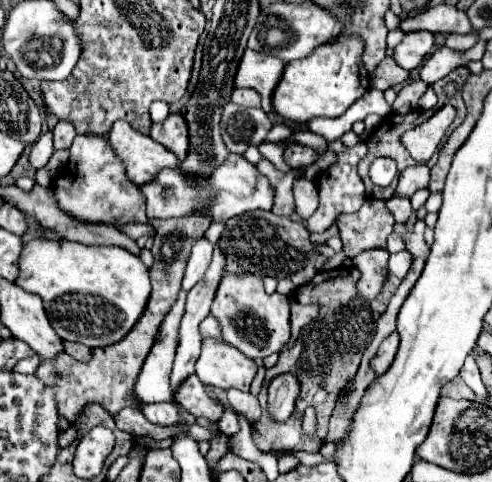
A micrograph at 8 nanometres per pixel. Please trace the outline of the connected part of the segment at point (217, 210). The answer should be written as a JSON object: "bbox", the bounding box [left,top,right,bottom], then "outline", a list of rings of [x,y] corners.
{"bbox":[138,154,272,222],"outline":[[[228,154],[226,162],[212,170],[210,176],[194,176],[186,174],[180,166],[164,168],[154,182],[138,186],[140,194],[146,202],[146,216],[148,218],[178,218],[178,216],[192,216],[200,214],[210,218],[210,222],[226,222],[232,216],[262,208],[272,208],[272,188],[270,182],[256,170],[256,164],[248,162],[242,154]]]}

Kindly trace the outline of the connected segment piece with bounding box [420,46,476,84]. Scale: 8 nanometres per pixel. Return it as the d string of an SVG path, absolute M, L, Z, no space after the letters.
M442 46L424 62L424 66L420 68L420 78L426 84L434 84L436 80L442 80L452 70L466 66L472 60L476 60L476 46L466 50L466 52L458 52L458 50L452 50L448 46Z

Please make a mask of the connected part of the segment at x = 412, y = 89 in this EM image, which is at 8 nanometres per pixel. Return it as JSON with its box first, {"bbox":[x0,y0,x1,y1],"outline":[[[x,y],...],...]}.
{"bbox":[392,80,426,115],"outline":[[[416,80],[412,84],[406,84],[392,104],[392,111],[396,114],[406,115],[417,108],[420,96],[426,92],[426,84],[422,80]]]}

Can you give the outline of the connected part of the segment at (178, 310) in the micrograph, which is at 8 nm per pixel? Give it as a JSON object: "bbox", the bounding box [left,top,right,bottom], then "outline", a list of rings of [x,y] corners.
{"bbox":[134,292,186,404],"outline":[[[180,292],[178,300],[174,302],[174,306],[170,308],[170,312],[164,316],[160,328],[158,328],[158,338],[142,366],[142,372],[136,380],[134,386],[134,396],[138,396],[140,404],[152,404],[152,402],[174,402],[172,390],[170,390],[170,372],[172,372],[172,362],[174,362],[174,354],[178,348],[178,330],[180,330],[180,320],[182,320],[182,312],[184,312],[184,302],[186,302],[186,292]]]}

